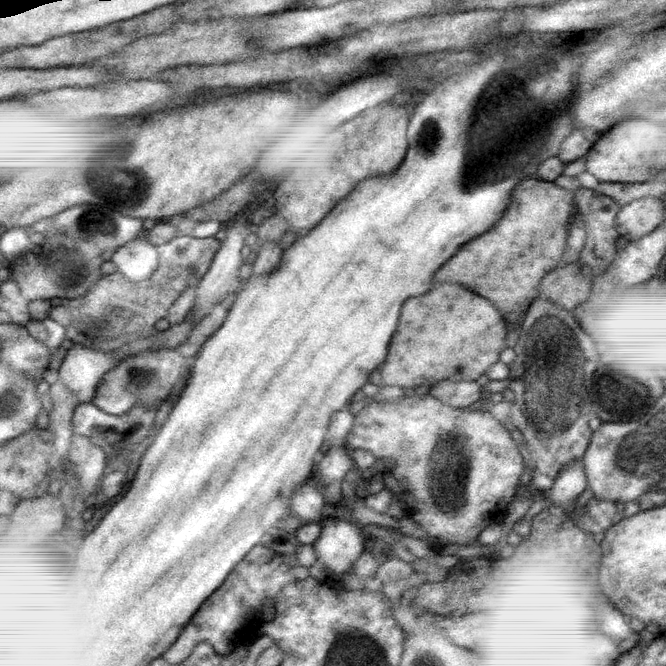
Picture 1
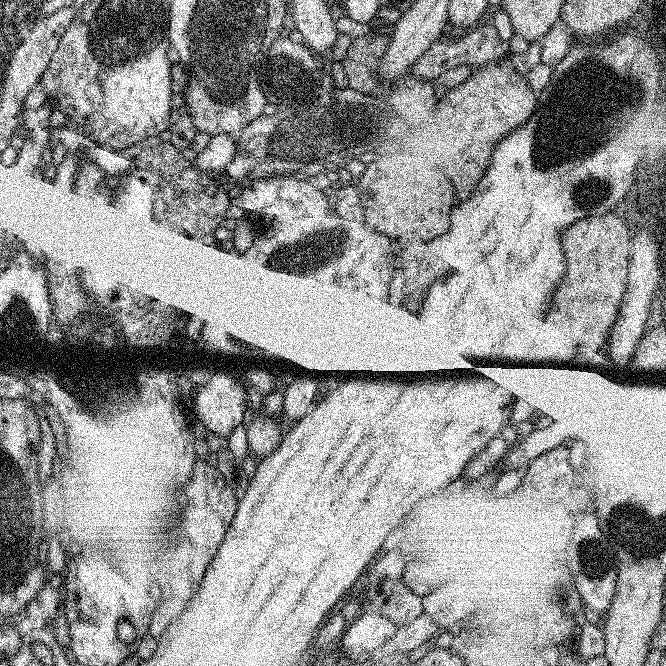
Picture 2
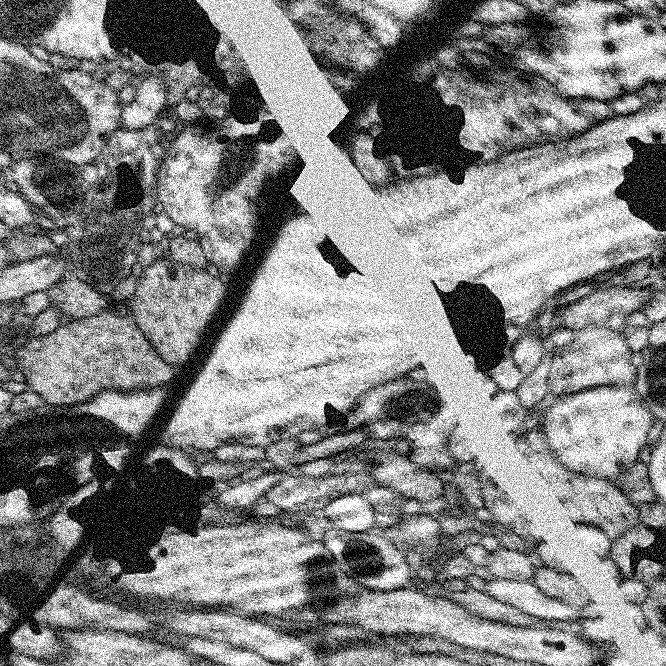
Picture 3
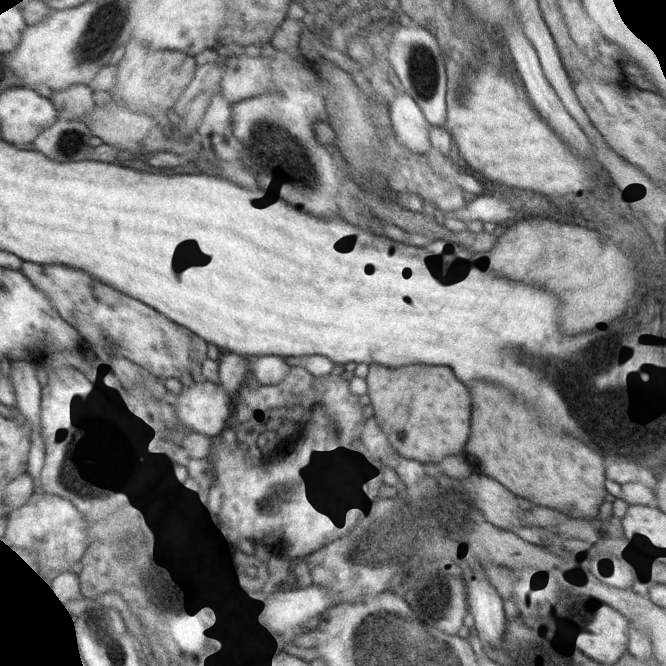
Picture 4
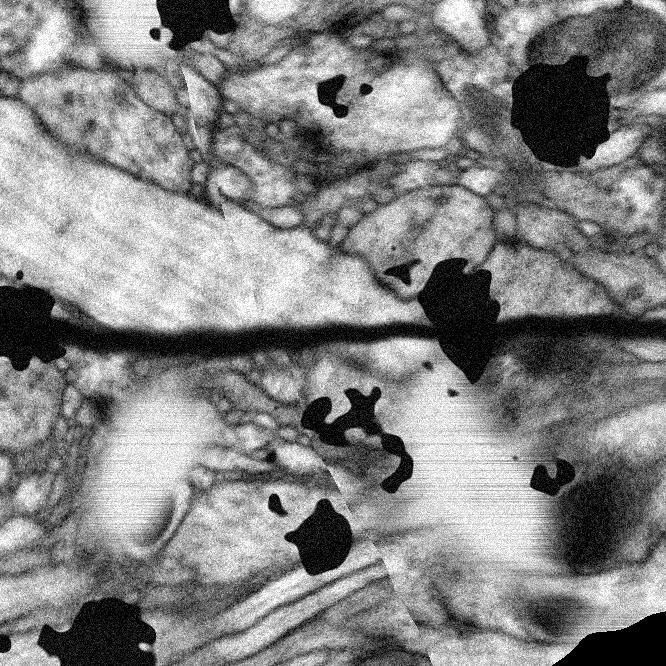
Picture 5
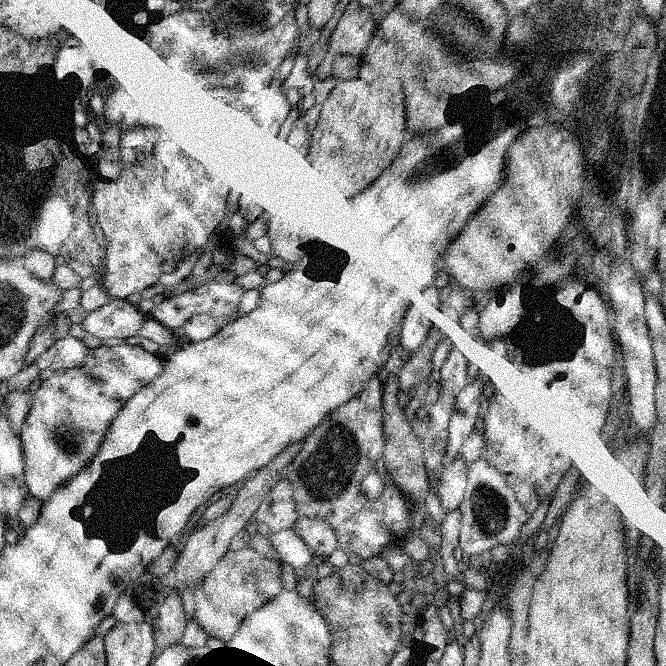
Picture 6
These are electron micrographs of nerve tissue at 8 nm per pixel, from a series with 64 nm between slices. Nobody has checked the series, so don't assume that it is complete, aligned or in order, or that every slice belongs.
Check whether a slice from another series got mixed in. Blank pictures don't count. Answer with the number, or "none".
none

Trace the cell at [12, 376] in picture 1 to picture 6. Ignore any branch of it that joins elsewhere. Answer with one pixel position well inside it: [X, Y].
[282, 644]

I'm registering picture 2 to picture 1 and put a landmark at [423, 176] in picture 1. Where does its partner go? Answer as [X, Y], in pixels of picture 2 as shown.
[557, 202]

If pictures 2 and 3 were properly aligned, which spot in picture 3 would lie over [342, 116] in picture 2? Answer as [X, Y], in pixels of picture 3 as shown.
[94, 242]

